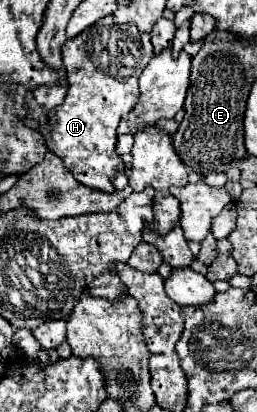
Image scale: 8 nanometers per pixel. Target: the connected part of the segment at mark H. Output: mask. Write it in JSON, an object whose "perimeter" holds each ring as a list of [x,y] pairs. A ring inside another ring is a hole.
{"perimeter":[[[114,16],[98,20],[90,30],[66,40],[62,46],[70,86],[64,104],[50,112],[48,122],[52,128],[44,128],[44,136],[48,150],[62,158],[80,184],[106,194],[114,192],[112,178],[124,172],[124,162],[116,154],[116,128],[122,114],[130,112],[138,102],[138,74],[152,56],[150,36],[140,34],[132,24],[118,24]]]}

